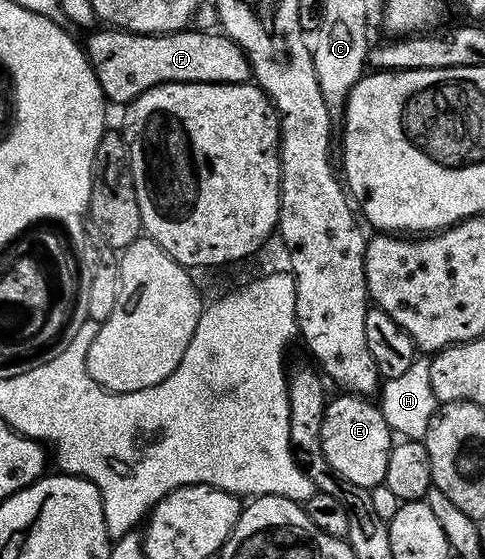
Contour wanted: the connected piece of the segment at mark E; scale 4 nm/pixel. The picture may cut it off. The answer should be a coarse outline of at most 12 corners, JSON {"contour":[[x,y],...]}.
{"contour":[[343,392],[326,402],[324,459],[372,490],[388,471],[381,408]]}

